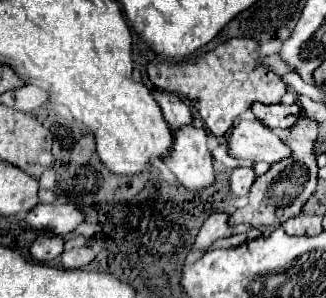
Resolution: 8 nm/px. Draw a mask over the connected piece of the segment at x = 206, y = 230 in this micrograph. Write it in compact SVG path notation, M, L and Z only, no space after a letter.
M213 214L205 220L205 224L201 226L197 240L195 240L195 248L209 248L215 240L219 238L227 238L233 234L233 228L229 226L229 214Z

